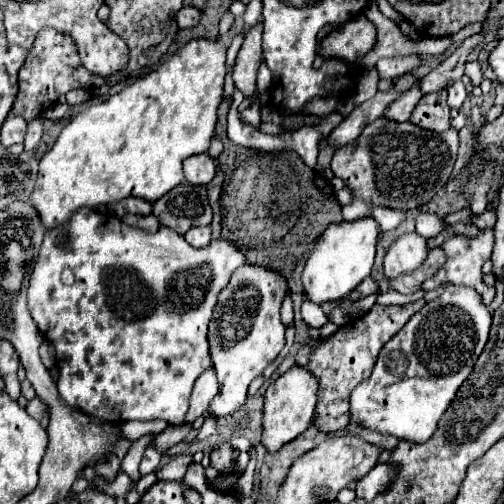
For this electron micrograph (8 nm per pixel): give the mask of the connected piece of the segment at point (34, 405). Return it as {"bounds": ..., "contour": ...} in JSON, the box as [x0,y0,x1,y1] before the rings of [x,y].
{"bounds":[26,402,48,428],"contour":[[[28,402],[26,412],[30,412],[30,416],[32,416],[32,418],[40,420],[40,424],[42,424],[44,428],[48,426],[48,418],[44,418],[44,416],[48,414],[48,408],[46,408],[46,404],[44,404],[44,402]]]}

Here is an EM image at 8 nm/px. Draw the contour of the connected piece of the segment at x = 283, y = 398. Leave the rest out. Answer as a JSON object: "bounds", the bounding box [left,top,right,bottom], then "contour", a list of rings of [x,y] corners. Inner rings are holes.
{"bounds":[262,366,318,454],"contour":[[[300,366],[290,368],[268,386],[264,394],[264,418],[262,418],[262,428],[264,428],[262,446],[266,448],[266,452],[272,452],[272,454],[278,452],[284,444],[298,438],[312,424],[316,394],[318,394],[316,378],[312,378],[312,374],[308,374],[308,370]]]}

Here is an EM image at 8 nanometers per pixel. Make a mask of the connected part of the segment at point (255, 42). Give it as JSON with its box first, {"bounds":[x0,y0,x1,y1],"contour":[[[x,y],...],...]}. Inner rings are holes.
{"bounds":[234,24,262,96],"contour":[[[256,24],[248,30],[242,50],[238,52],[234,64],[234,84],[244,96],[256,94],[256,76],[262,62],[262,24]]]}

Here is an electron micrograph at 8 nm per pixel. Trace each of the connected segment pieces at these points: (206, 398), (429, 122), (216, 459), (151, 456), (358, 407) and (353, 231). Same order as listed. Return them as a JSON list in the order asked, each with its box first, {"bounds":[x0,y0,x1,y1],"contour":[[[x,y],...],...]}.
[{"bounds":[184,368,218,424],"contour":[[[208,368],[194,384],[192,396],[190,396],[190,408],[186,412],[186,420],[184,424],[192,424],[198,418],[208,414],[208,404],[210,400],[216,396],[218,392],[218,380],[216,380],[216,372],[212,372],[212,368]]]},{"bounds":[410,92,450,132],"contour":[[[436,92],[424,96],[410,118],[412,124],[432,130],[432,132],[444,132],[450,128],[450,106],[446,104],[446,92]]]},{"bounds":[210,444,234,476],"contour":[[[222,444],[210,452],[210,466],[216,468],[222,476],[232,474],[234,470],[234,448],[230,444]]]},{"bounds":[140,448,162,476],"contour":[[[146,448],[144,458],[142,458],[142,462],[140,462],[140,474],[146,476],[148,472],[156,472],[160,460],[162,460],[162,452],[158,452],[156,448]]]},{"bounds":[350,286,492,444],"contour":[[[446,286],[438,298],[418,310],[408,320],[408,324],[384,344],[370,378],[362,380],[350,394],[350,422],[362,424],[364,428],[380,434],[396,436],[398,440],[408,440],[414,444],[426,442],[436,430],[440,416],[446,412],[448,404],[456,396],[456,390],[472,372],[474,362],[478,360],[484,344],[488,342],[490,324],[492,316],[474,288]]]},{"bounds":[302,220,378,304],"contour":[[[356,220],[356,224],[340,222],[326,228],[326,232],[316,240],[316,252],[310,254],[302,272],[304,294],[314,304],[344,300],[366,276],[370,276],[374,256],[376,256],[378,224],[376,220]]]}]

